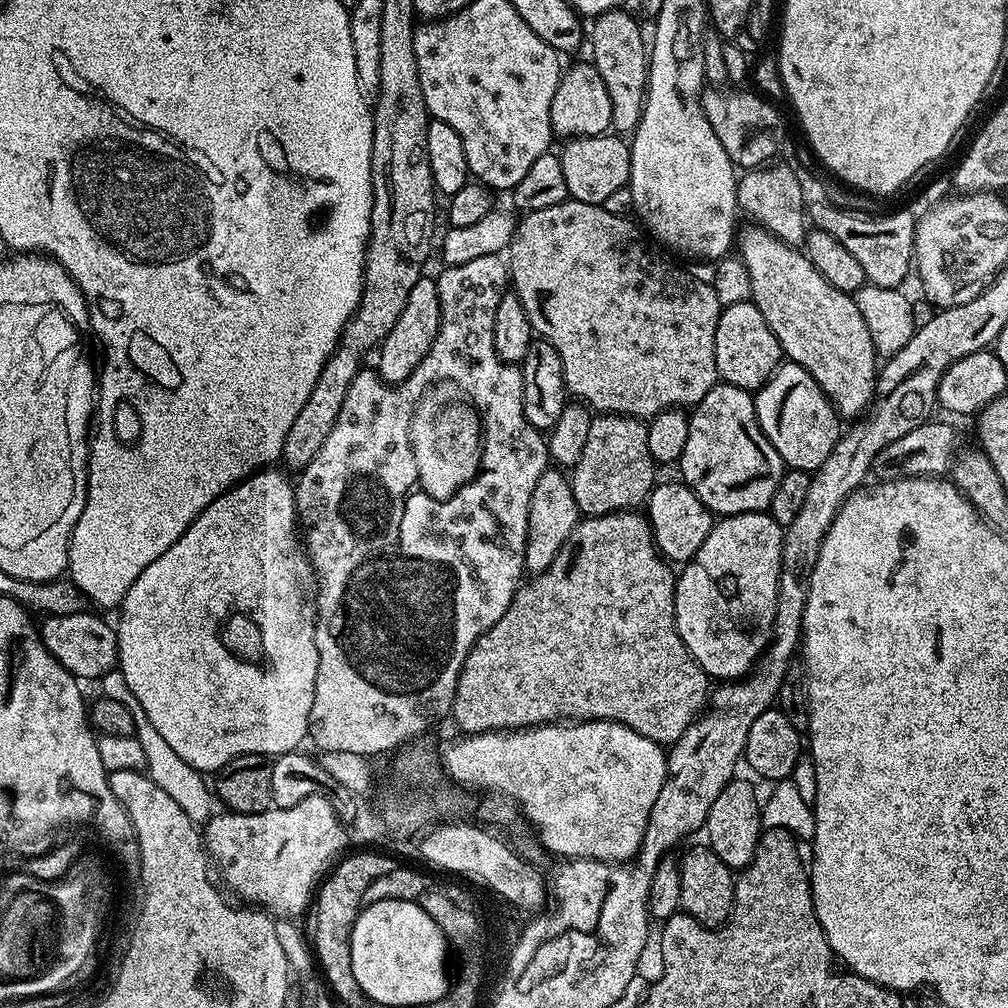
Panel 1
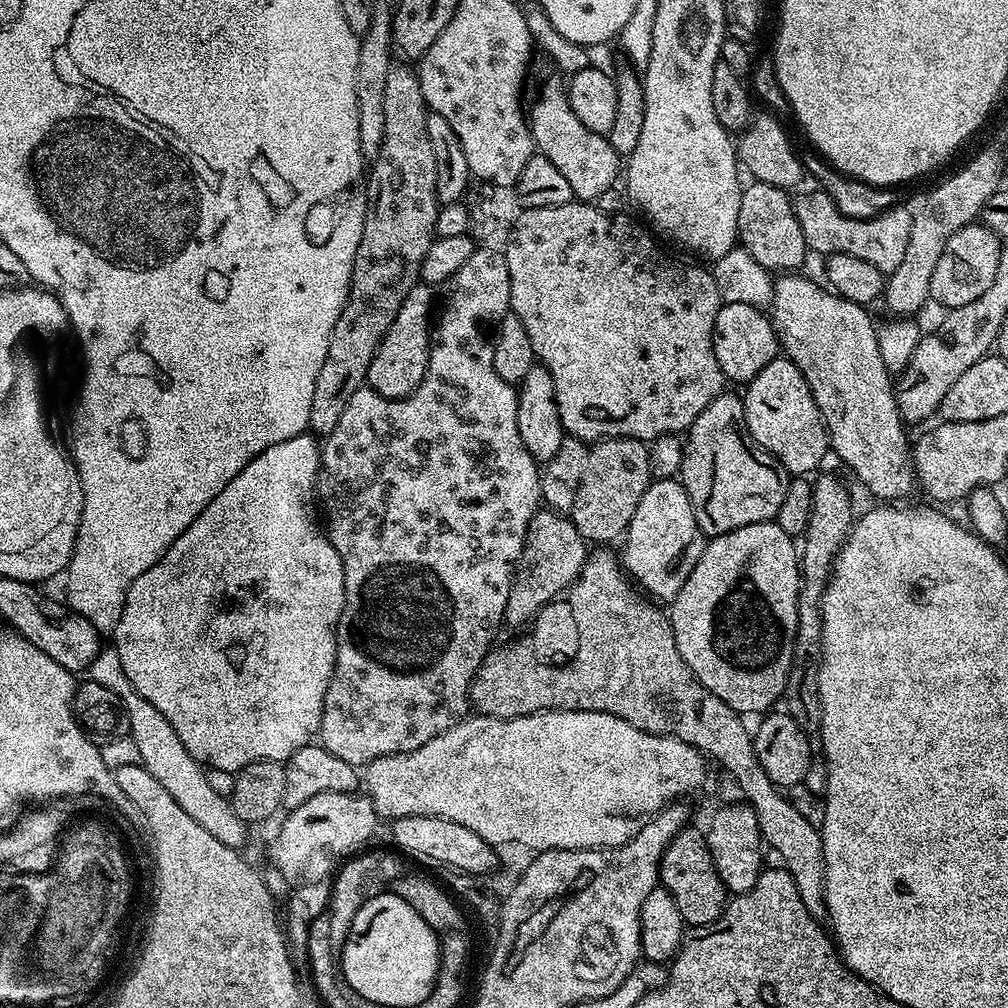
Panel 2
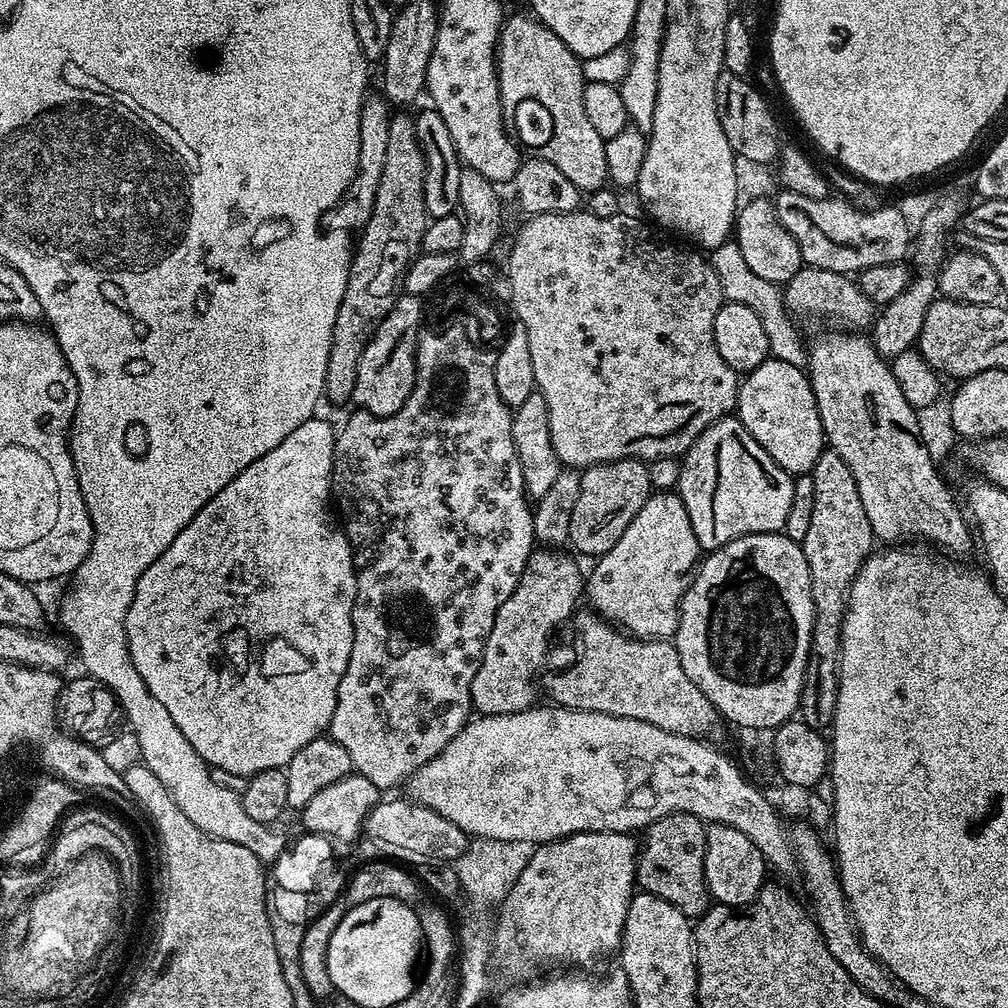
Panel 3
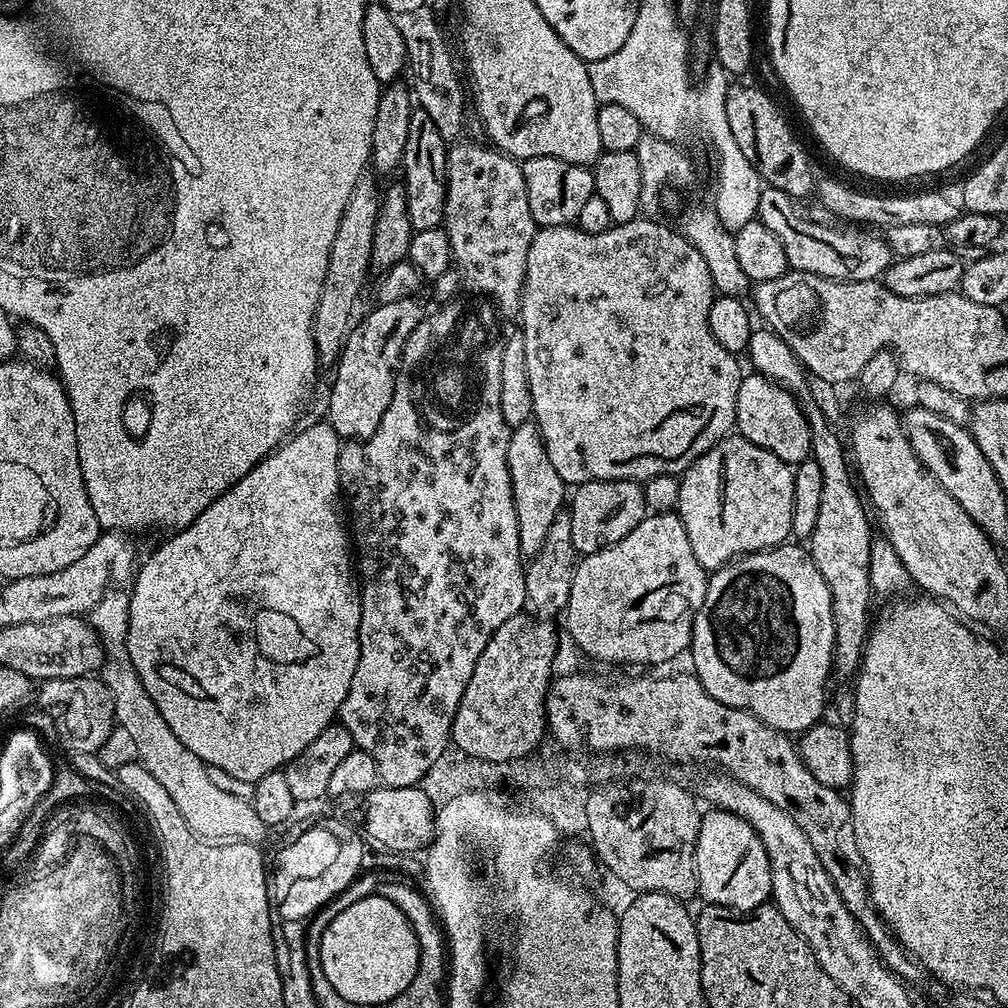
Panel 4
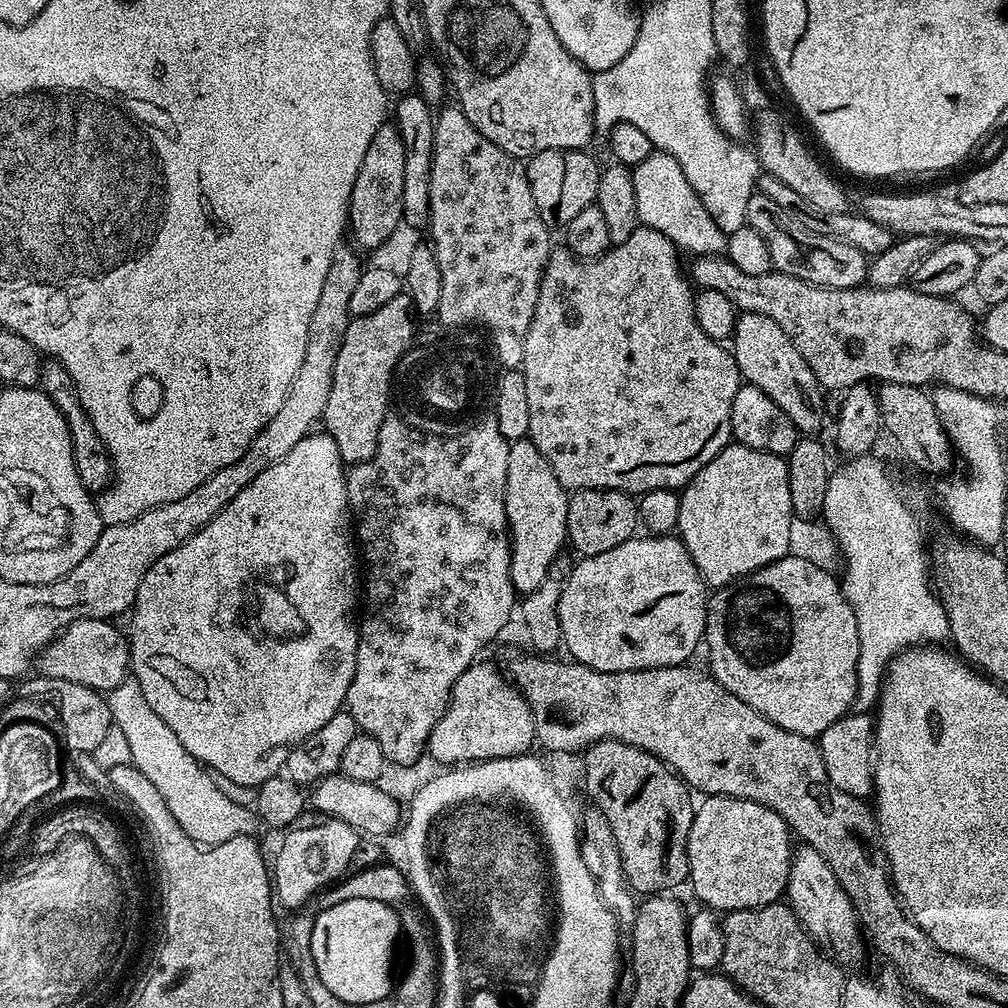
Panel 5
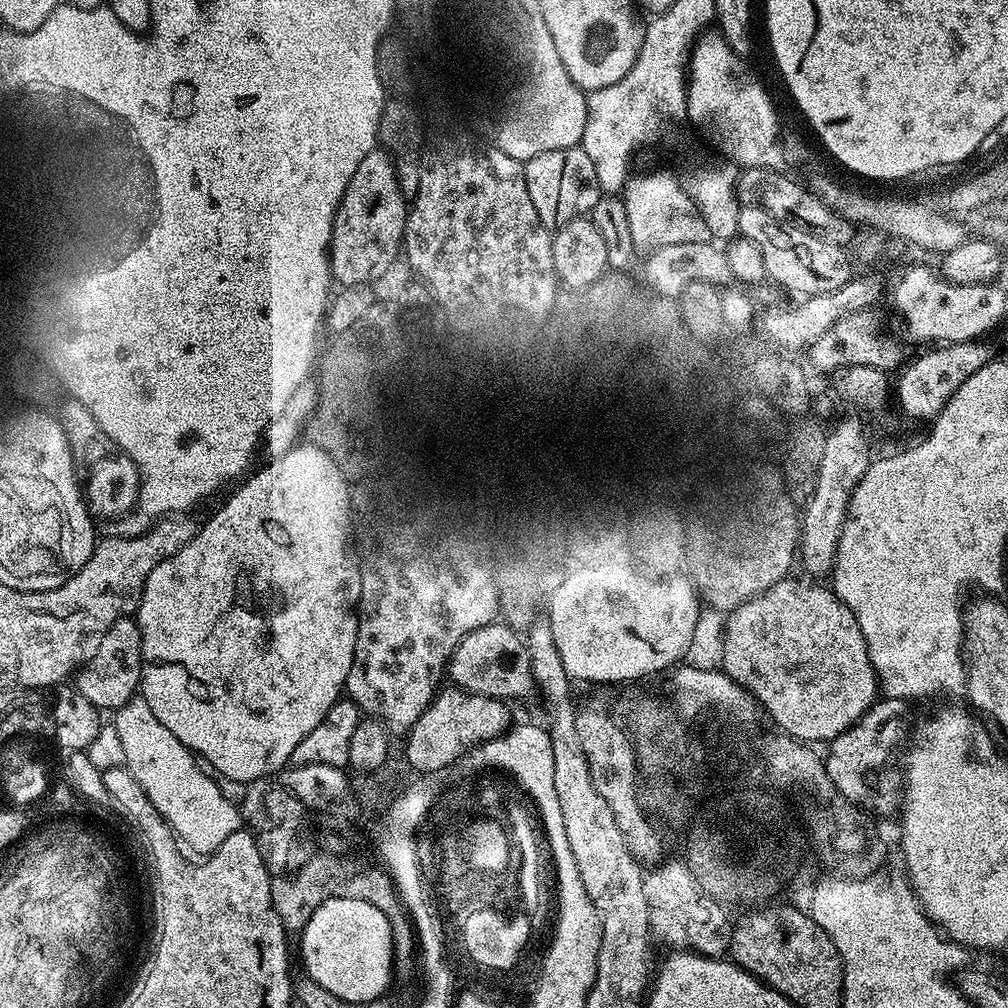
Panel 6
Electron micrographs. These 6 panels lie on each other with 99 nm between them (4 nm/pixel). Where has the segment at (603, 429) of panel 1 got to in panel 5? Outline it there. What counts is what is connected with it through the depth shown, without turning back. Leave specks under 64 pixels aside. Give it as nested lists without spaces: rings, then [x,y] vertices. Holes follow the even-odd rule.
[[[582,488],[568,497],[566,522],[567,543],[573,544],[581,557],[606,554],[606,550],[614,550],[614,546],[632,539],[638,528],[638,504],[627,492],[613,488]]]

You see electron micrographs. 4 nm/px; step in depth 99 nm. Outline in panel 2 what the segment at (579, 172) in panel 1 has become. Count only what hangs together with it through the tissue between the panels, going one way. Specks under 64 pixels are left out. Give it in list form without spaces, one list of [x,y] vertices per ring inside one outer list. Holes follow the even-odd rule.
[[[553,74],[548,81],[540,88],[540,97],[536,100],[536,105],[530,108],[530,131],[535,151],[539,155],[550,158],[554,162],[556,169],[563,174],[566,182],[570,182],[570,190],[573,197],[580,202],[595,202],[599,196],[606,194],[616,183],[616,175],[622,172],[622,157],[616,153],[614,146],[610,146],[607,135],[590,130],[578,122],[578,114],[568,101],[568,89],[565,81],[559,75]]]

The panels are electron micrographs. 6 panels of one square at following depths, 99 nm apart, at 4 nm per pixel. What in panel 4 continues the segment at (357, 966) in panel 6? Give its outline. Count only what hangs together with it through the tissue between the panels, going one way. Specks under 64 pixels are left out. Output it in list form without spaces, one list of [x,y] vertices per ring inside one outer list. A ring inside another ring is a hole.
[[[379,894],[364,897],[346,910],[356,912],[360,924],[360,996],[368,996],[368,1003],[377,1006],[402,994],[414,973],[414,937],[402,910]]]

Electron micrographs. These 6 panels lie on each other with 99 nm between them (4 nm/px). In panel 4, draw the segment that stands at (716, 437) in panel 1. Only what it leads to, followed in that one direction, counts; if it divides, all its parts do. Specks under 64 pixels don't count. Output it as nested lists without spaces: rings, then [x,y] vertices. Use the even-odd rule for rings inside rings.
[[[729,434],[723,436],[706,454],[702,454],[696,461],[686,469],[679,477],[680,493],[676,508],[682,526],[686,526],[686,538],[690,538],[690,550],[694,550],[694,558],[706,570],[715,570],[724,567],[729,560],[737,559],[741,556],[747,556],[749,552],[763,552],[767,549],[776,547],[777,544],[783,544],[792,536],[792,507],[794,506],[794,478],[793,469],[786,462],[779,460],[770,450],[758,446],[754,442],[747,440],[745,436],[739,434]]]

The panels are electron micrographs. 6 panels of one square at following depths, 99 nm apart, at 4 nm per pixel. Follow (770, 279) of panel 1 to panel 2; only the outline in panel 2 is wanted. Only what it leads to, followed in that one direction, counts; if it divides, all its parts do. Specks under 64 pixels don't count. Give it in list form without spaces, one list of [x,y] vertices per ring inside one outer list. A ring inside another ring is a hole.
[[[780,274],[775,277],[772,286],[772,302],[770,305],[770,319],[772,327],[776,329],[776,338],[780,342],[783,355],[787,359],[794,362],[794,366],[798,366],[798,370],[806,378],[806,382],[812,391],[814,402],[820,411],[820,417],[824,419],[824,424],[828,427],[828,443],[831,451],[836,452],[836,456],[864,483],[864,488],[872,496],[877,496],[877,501],[880,502],[900,502],[903,496],[908,496],[914,489],[916,484],[916,473],[912,466],[912,454],[910,451],[910,439],[908,440],[909,429],[906,427],[906,421],[900,417],[900,412],[896,408],[896,388],[894,380],[888,377],[890,372],[889,365],[882,362],[882,354],[878,350],[878,338],[876,337],[877,325],[872,324],[872,320],[868,317],[869,309],[863,304],[855,304],[846,298],[836,295],[835,292],[827,287],[815,284],[812,280],[807,280],[806,277],[800,276],[804,274]]]

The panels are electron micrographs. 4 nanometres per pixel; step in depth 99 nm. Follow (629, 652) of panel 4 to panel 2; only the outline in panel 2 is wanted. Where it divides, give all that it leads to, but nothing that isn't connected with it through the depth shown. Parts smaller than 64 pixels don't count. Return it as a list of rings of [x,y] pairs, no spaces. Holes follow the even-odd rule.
[[[679,479],[652,480],[622,537],[622,567],[641,593],[656,602],[671,602],[686,578],[690,578],[690,570],[694,570],[705,543],[706,537],[694,518],[694,506],[690,506],[690,498]]]

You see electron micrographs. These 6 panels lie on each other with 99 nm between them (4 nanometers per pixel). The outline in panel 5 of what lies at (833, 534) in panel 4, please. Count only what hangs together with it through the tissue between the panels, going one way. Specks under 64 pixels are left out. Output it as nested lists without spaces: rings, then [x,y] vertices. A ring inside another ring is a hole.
[[[740,312],[736,318],[736,329],[732,331],[730,351],[741,377],[753,384],[790,422],[794,422],[797,433],[812,438],[824,424],[824,396],[818,378],[814,378],[814,370],[806,366],[806,358],[798,354],[794,342],[786,338],[786,333],[778,322],[766,318],[766,314]]]

